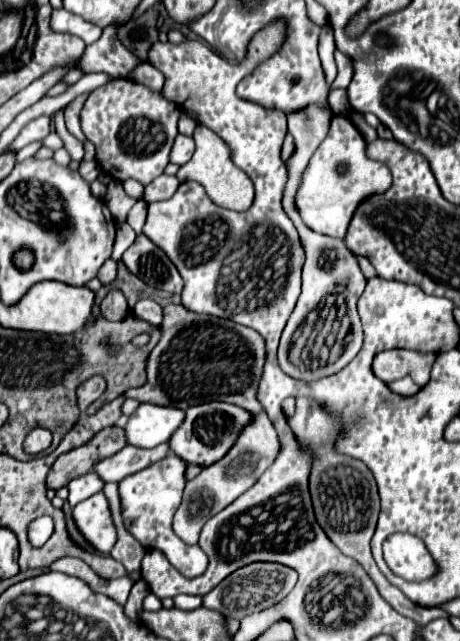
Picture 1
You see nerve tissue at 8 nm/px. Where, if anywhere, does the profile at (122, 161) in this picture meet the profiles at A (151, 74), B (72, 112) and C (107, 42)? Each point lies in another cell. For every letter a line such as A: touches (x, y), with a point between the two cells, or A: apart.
A: touches (143, 83)
B: touches (83, 105)
C: touches (119, 77)

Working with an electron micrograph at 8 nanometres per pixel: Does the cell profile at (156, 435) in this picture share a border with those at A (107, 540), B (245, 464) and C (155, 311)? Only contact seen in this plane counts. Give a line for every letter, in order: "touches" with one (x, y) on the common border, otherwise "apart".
A: apart
B: apart
C: apart

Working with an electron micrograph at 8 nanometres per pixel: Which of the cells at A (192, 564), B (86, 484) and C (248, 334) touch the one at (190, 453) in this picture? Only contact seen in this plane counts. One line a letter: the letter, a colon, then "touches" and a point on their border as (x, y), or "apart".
A: touches (178, 456)
B: apart
C: touches (221, 401)

